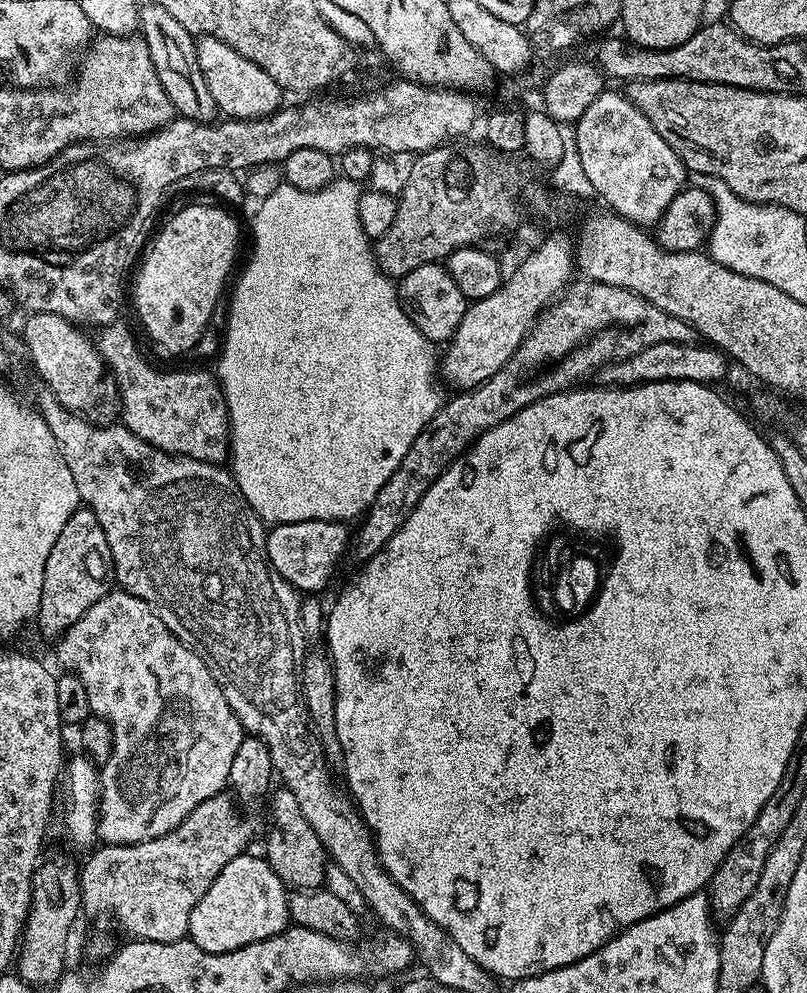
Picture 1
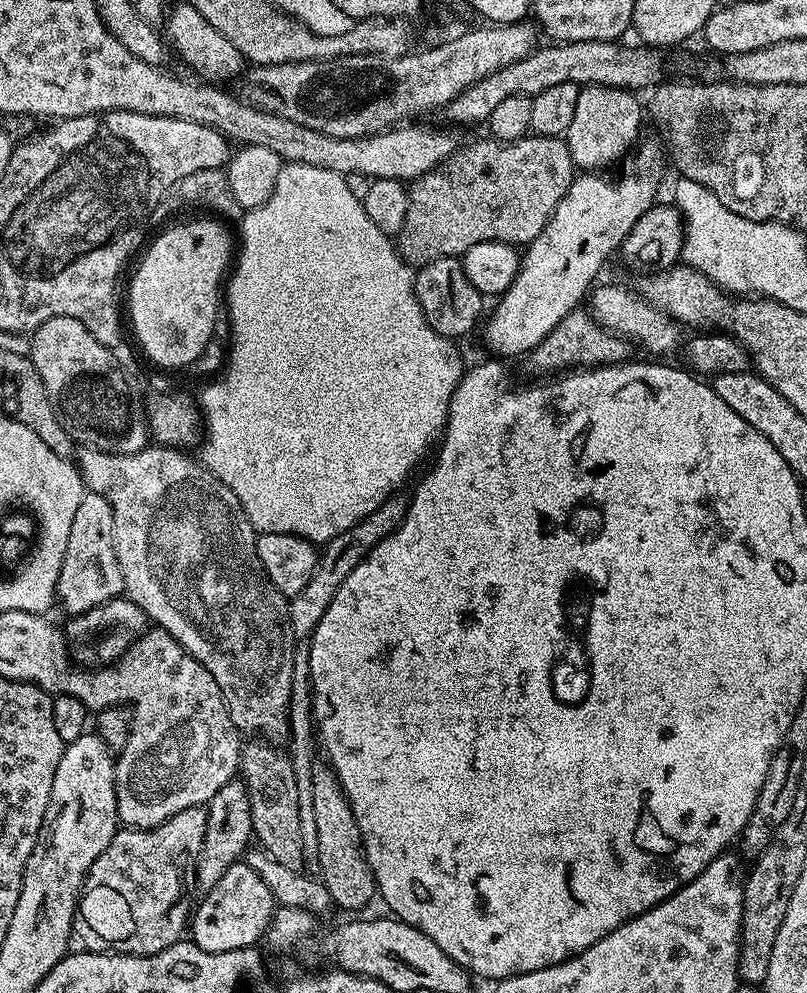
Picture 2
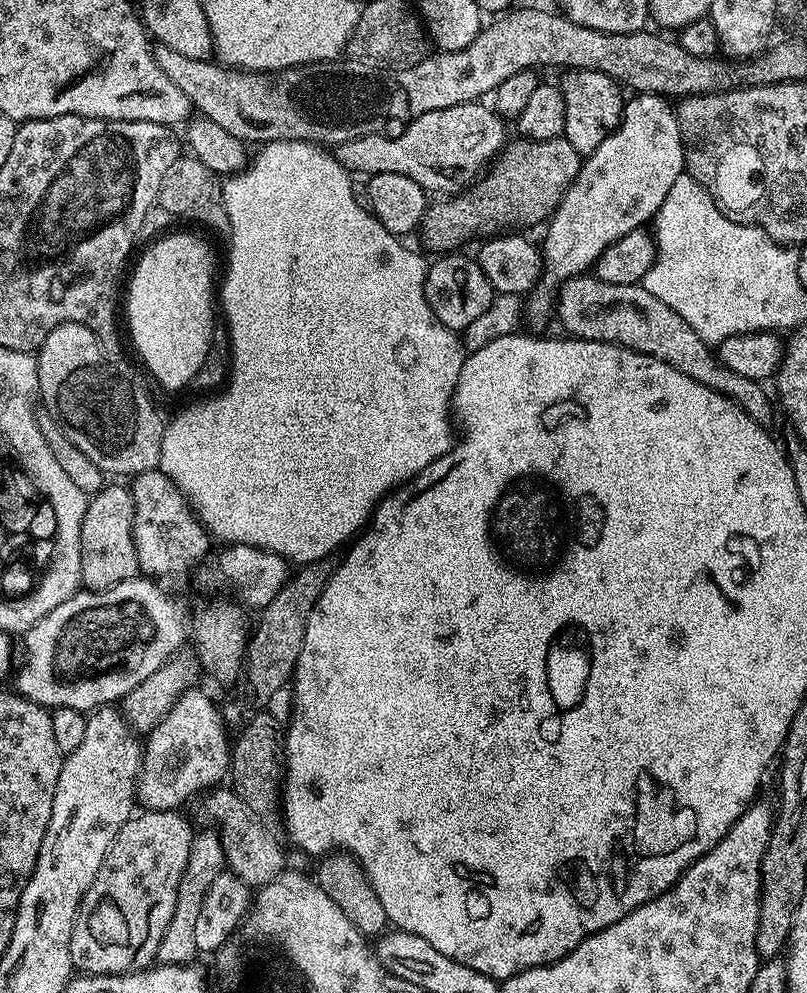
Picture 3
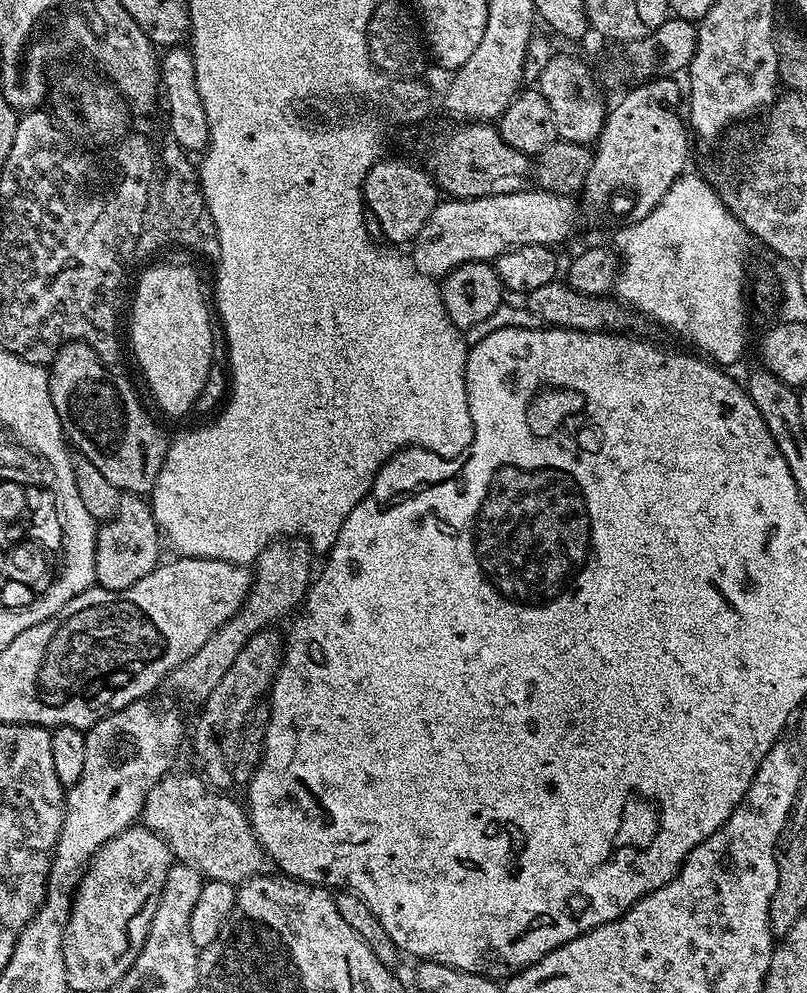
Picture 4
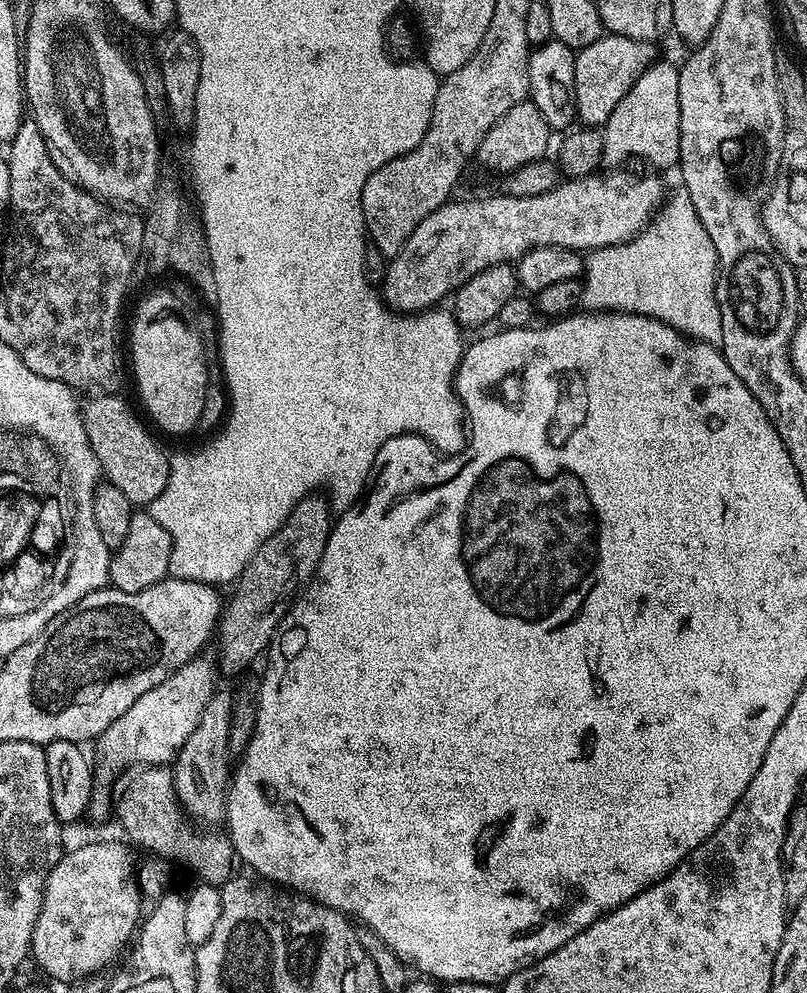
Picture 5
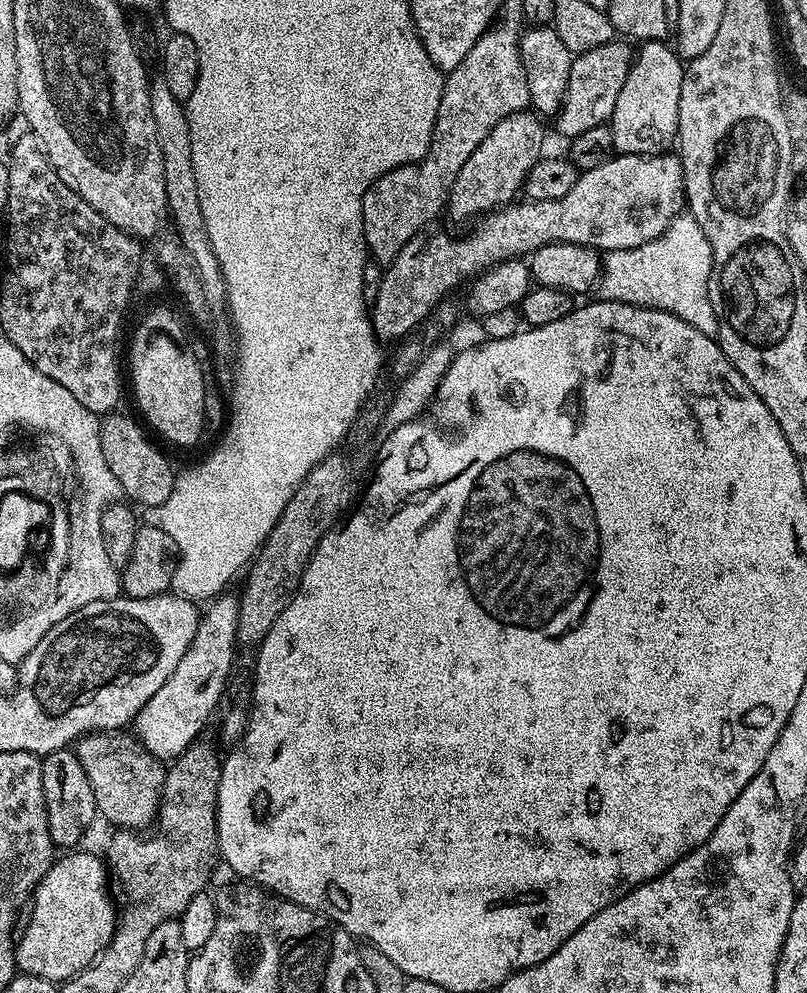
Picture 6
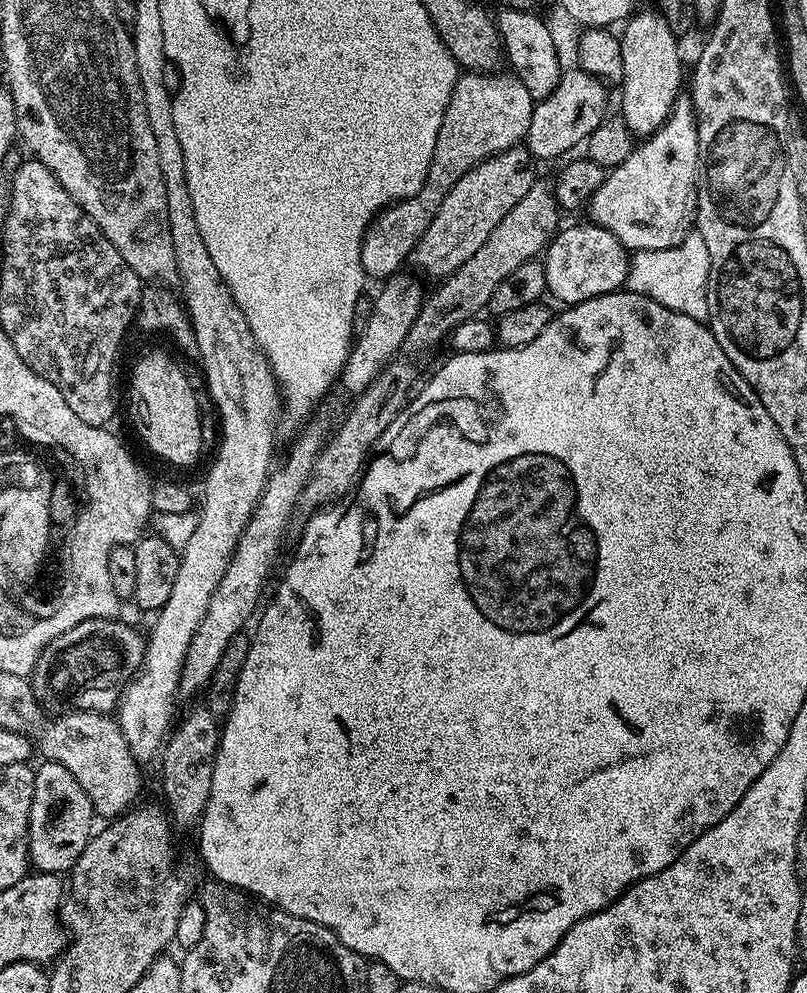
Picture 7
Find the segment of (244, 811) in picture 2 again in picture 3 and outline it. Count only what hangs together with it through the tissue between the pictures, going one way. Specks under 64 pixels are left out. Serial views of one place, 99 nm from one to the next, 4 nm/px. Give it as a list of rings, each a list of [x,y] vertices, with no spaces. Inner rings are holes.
[[[197,831],[192,837],[190,858],[186,862],[186,870],[178,886],[178,902],[174,902],[174,914],[170,914],[170,926],[166,926],[166,934],[162,934],[162,942],[158,946],[156,960],[159,963],[187,964],[197,959],[194,926],[198,923],[198,913],[202,910],[202,902],[206,902],[210,886],[214,886],[214,878],[218,878],[225,868],[224,851],[219,835],[215,831]]]

